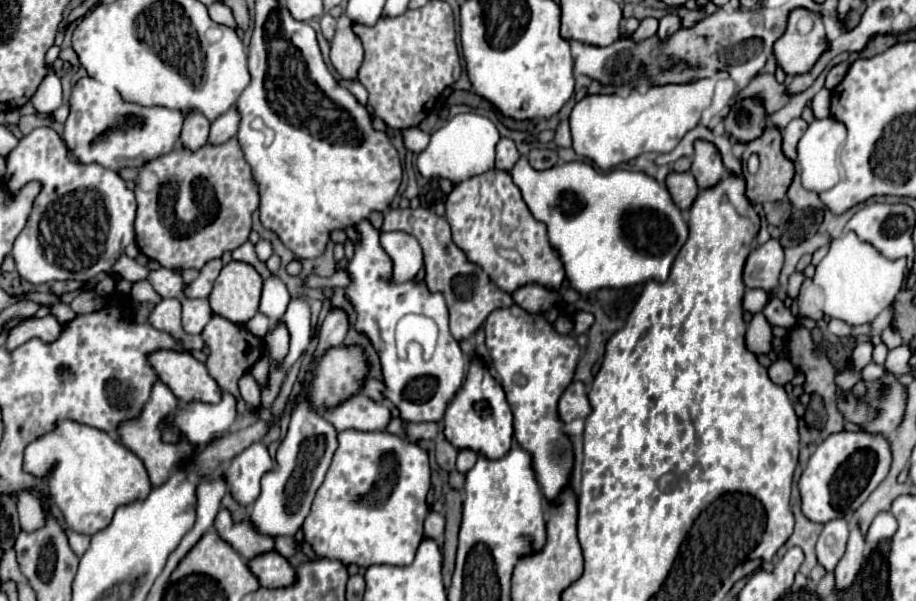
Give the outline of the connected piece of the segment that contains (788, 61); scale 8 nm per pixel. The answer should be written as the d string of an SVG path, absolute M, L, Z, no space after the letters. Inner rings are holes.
M797 8L789 14L787 28L773 46L773 54L777 58L777 64L789 76L809 72L825 50L827 50L827 38L825 38L823 22L815 12L805 10L805 8ZM801 18L813 20L811 32L801 34L797 30L797 22Z

